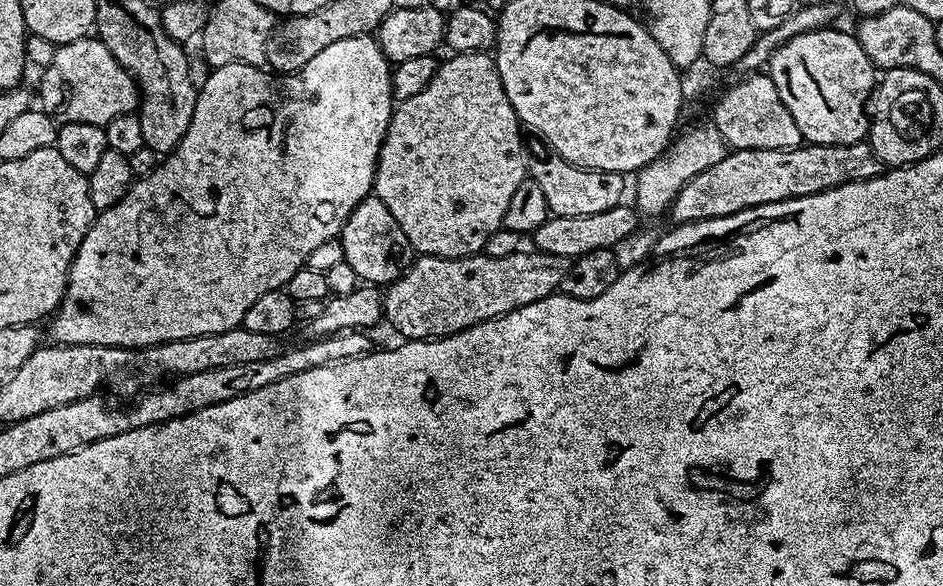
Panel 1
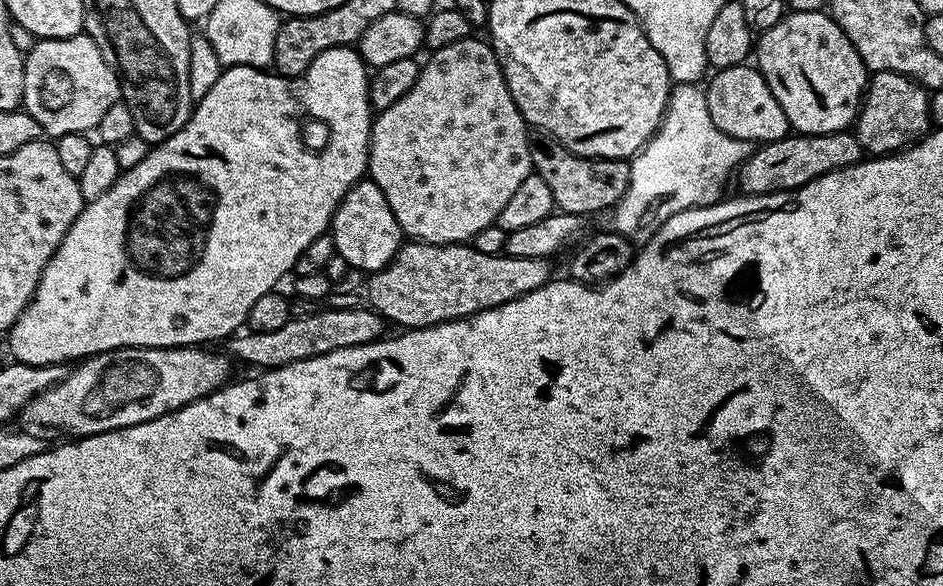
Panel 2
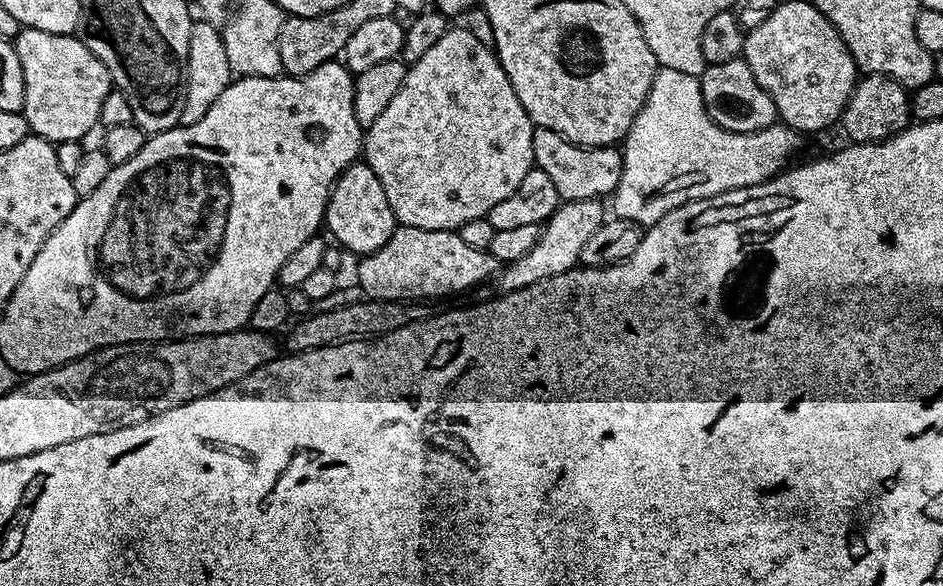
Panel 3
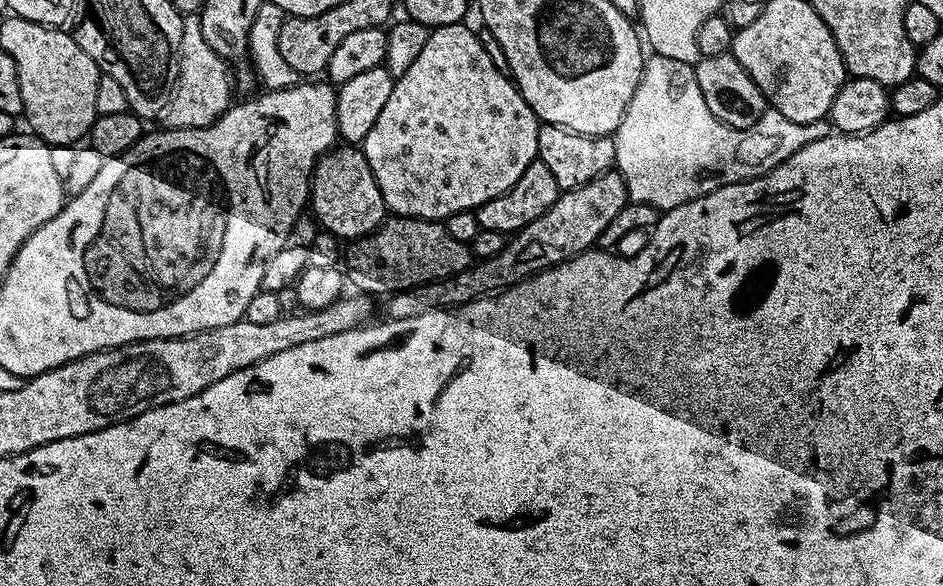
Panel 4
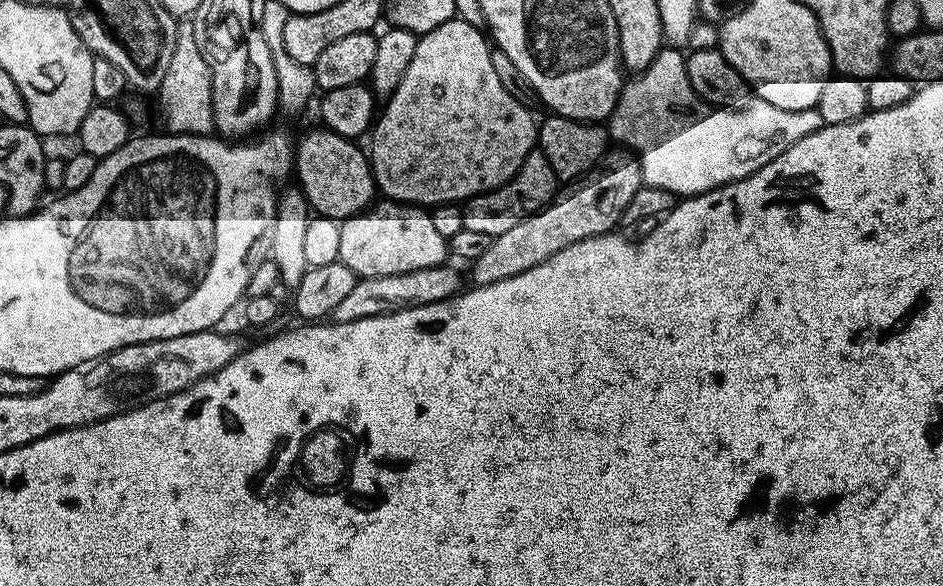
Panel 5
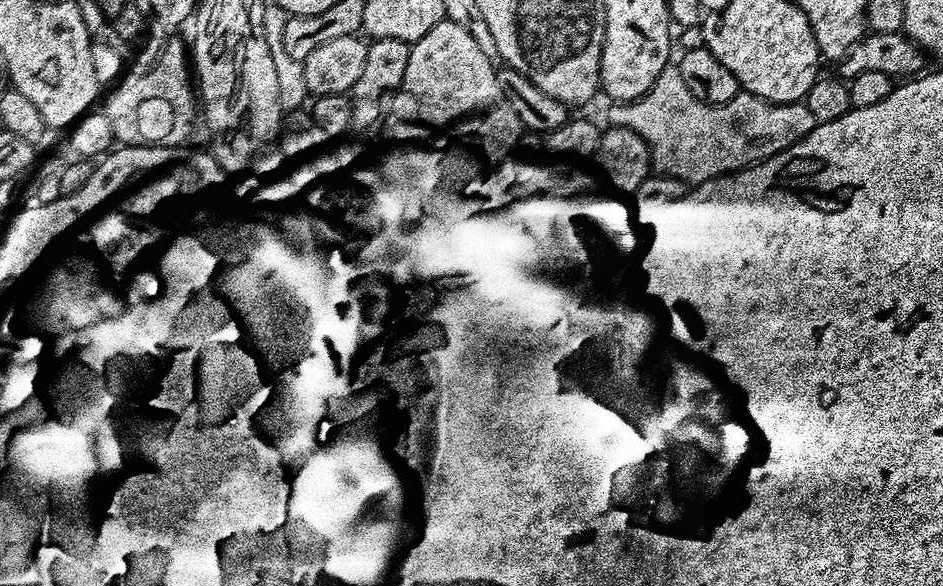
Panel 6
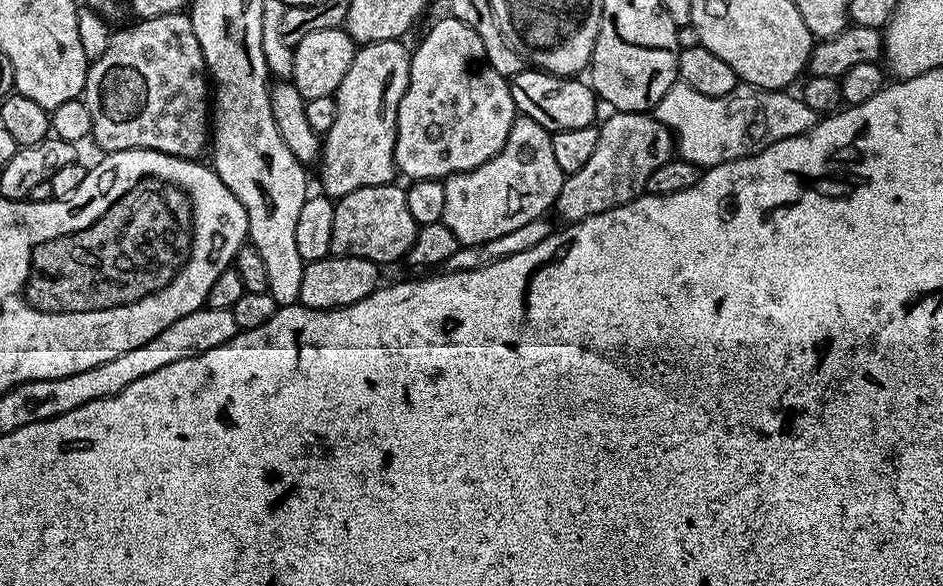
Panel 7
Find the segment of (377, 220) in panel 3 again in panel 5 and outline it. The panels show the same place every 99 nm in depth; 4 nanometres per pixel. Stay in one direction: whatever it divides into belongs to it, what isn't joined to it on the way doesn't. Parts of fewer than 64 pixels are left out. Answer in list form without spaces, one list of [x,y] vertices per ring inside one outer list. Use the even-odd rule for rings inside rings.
[[[317,126],[313,132],[306,133],[300,144],[298,140],[294,148],[294,176],[300,179],[299,191],[303,192],[313,213],[341,221],[347,216],[357,216],[373,203],[378,192],[376,179],[372,176],[372,165],[365,149],[363,152],[358,145],[356,140],[347,140],[344,136],[329,132],[323,126]]]

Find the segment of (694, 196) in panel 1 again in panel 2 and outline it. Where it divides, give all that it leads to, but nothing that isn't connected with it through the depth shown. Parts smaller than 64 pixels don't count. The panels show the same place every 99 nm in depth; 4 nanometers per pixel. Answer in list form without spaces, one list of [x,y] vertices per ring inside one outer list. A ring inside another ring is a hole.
[[[851,131],[830,134],[789,134],[781,140],[759,145],[740,165],[734,180],[740,183],[739,191],[745,196],[761,196],[771,192],[794,192],[822,174],[857,164],[862,149]]]

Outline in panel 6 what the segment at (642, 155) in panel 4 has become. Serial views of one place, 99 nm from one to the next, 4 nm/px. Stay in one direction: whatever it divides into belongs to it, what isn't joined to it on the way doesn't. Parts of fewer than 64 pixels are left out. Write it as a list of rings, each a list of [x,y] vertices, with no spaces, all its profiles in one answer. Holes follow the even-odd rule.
[[[678,70],[669,71],[651,96],[637,103],[635,108],[635,121],[647,128],[656,140],[659,163],[665,169],[673,168],[693,178],[713,176],[727,168],[741,168],[743,164],[755,164],[774,150],[814,134],[814,130],[818,130],[822,122],[818,114],[810,110],[807,99],[804,98],[773,98],[764,96],[761,92],[741,90],[723,104],[707,100],[702,98],[702,94],[698,94],[698,90],[694,90],[694,86],[690,86],[690,82],[686,82],[686,74]]]

